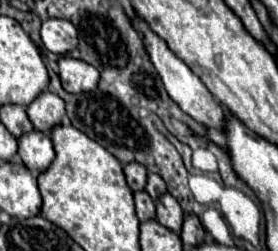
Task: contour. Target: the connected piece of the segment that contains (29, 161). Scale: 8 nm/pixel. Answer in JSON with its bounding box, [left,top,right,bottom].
[17,130,55,172]

